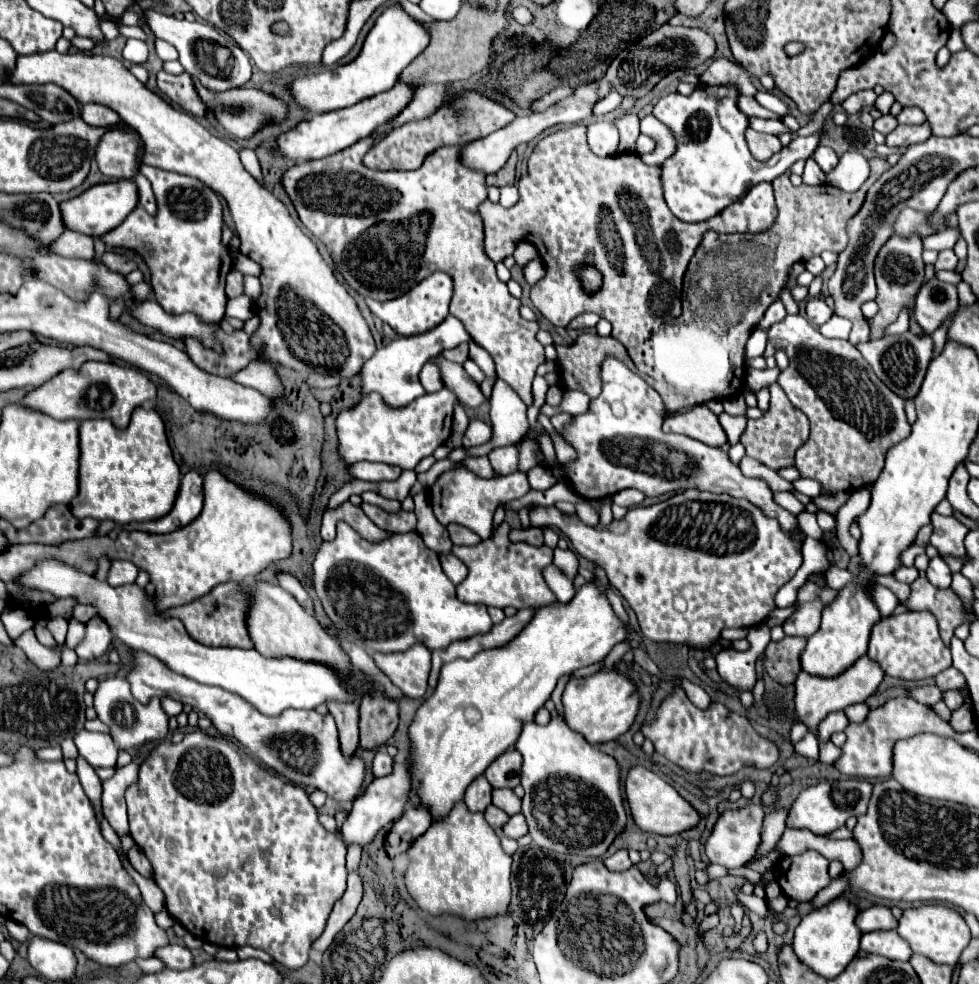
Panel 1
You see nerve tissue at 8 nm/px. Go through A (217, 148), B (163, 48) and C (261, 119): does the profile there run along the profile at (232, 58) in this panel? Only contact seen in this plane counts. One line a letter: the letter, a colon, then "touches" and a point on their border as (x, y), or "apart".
A: apart
B: touches (170, 46)
C: touches (211, 88)

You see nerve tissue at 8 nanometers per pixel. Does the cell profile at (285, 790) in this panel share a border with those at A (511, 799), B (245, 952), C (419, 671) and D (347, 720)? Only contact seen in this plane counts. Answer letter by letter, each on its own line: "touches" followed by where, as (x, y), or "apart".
A: apart
B: touches (259, 949)
C: apart
D: apart

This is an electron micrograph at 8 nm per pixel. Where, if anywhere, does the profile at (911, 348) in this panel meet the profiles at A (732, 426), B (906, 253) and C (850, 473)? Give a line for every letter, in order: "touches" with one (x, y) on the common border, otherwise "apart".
A: apart
B: touches (877, 338)
C: touches (877, 374)

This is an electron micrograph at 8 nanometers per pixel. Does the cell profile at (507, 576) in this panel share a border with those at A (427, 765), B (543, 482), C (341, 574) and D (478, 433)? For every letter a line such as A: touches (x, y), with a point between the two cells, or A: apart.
A: touches (545, 605)
B: apart
C: touches (467, 602)
D: apart

